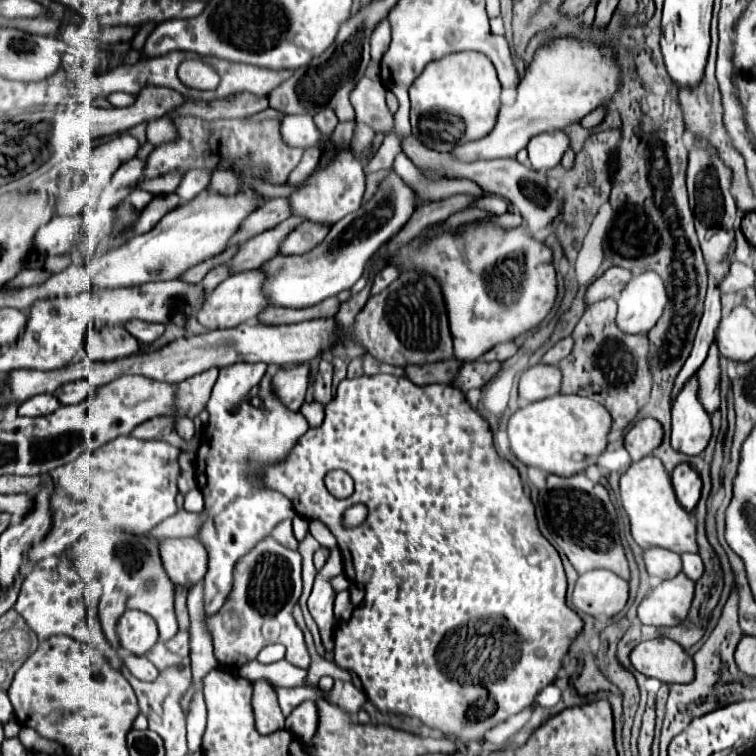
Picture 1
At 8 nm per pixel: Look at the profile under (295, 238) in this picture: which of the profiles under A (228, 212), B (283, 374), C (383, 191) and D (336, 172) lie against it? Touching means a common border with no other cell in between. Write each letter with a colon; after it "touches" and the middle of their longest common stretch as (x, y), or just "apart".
A: apart
B: apart
C: touches (307, 251)
D: touches (318, 222)

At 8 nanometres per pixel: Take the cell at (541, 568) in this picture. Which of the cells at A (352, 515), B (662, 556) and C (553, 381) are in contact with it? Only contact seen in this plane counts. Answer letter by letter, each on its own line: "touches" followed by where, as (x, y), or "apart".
A: touches (348, 508)
B: apart
C: apart

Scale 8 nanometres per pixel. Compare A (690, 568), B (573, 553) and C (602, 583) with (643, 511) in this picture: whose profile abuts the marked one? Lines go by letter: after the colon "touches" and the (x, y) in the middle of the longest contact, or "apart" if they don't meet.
A: touches (689, 552)
B: touches (626, 515)
C: apart

